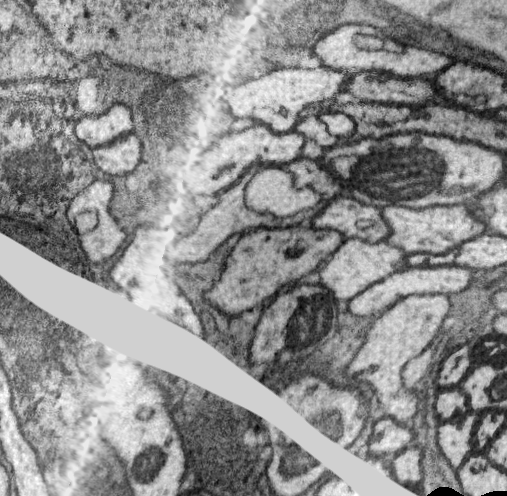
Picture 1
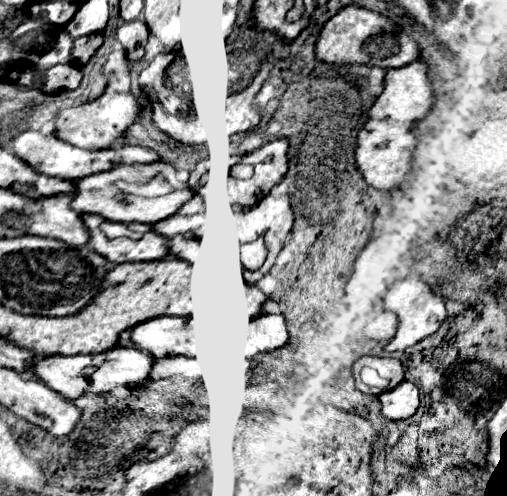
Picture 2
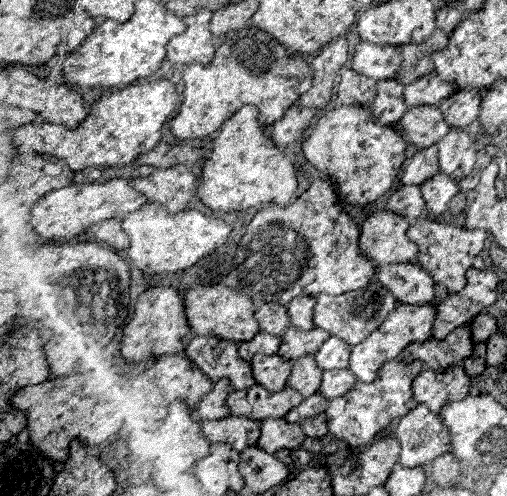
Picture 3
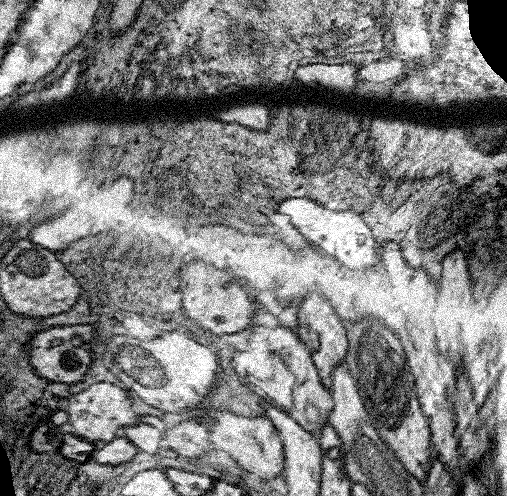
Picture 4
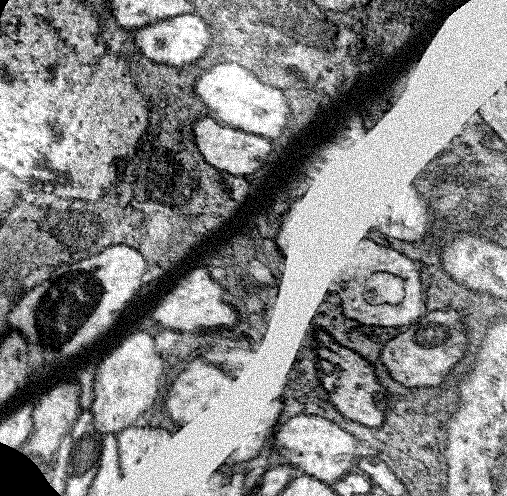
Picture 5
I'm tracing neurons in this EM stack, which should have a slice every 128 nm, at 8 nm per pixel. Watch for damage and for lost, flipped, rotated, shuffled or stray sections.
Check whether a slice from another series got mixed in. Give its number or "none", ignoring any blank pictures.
3

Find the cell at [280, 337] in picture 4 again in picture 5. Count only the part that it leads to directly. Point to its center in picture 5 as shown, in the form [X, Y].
[131, 381]

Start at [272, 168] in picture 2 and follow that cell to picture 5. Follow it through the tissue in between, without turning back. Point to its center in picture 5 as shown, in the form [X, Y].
[189, 301]

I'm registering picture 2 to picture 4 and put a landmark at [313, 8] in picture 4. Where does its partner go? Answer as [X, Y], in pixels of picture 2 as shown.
[450, 438]

